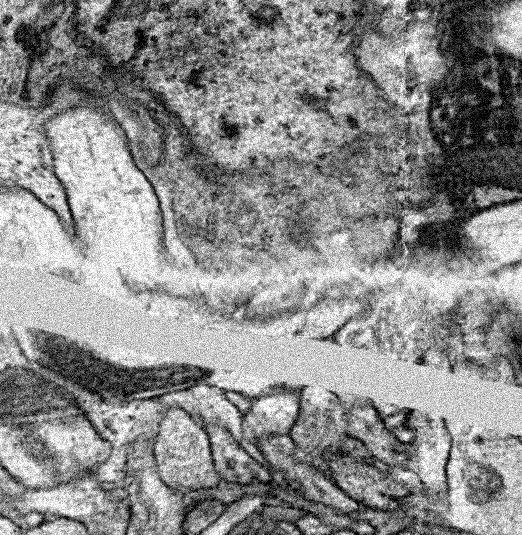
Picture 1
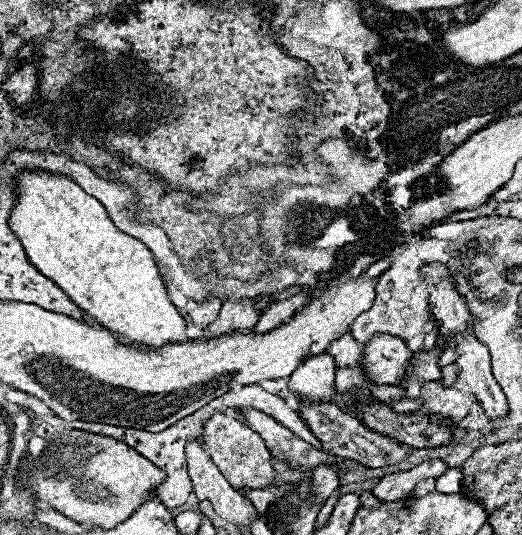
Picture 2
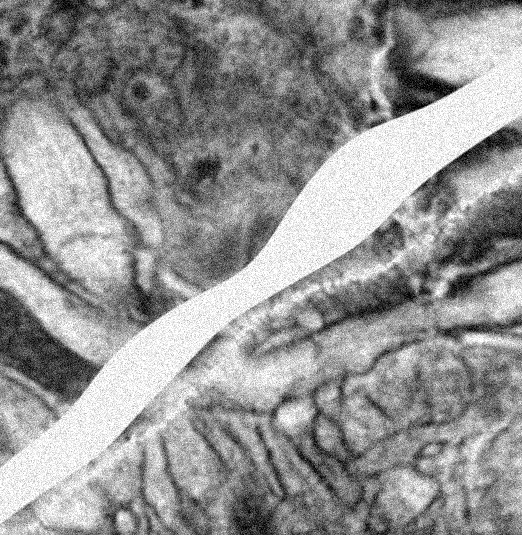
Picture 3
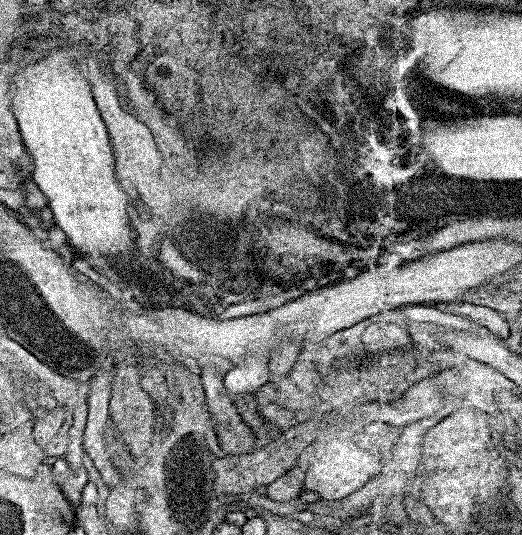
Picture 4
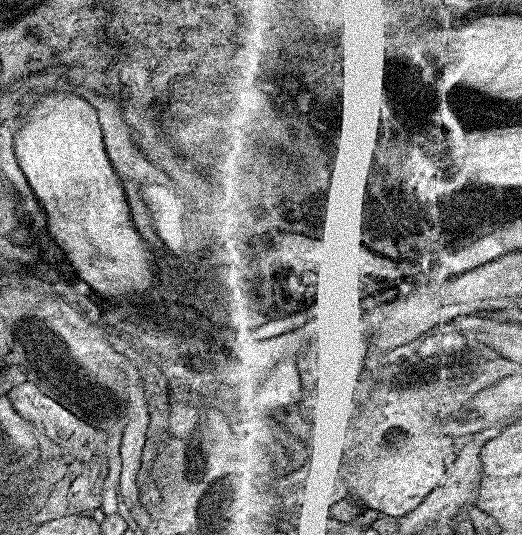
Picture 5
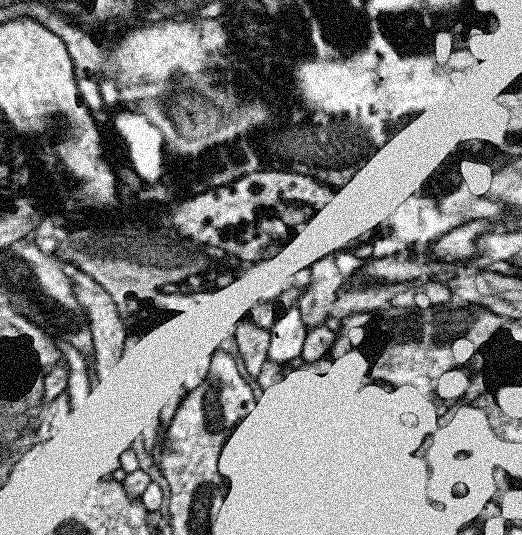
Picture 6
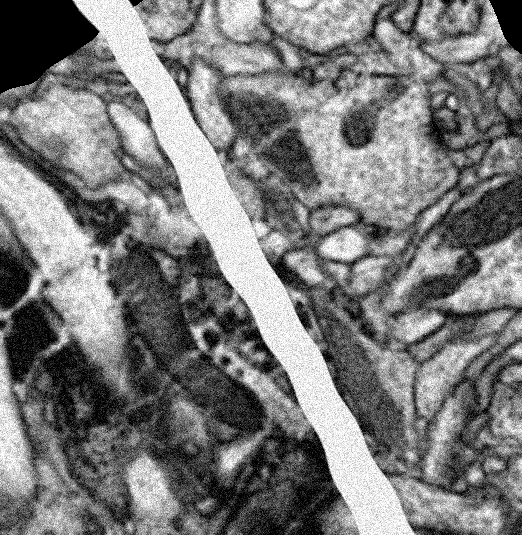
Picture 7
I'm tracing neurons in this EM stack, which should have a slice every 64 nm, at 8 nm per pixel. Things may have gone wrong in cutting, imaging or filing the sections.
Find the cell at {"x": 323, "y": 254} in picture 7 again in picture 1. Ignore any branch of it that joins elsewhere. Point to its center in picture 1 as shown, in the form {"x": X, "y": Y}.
{"x": 275, "y": 414}

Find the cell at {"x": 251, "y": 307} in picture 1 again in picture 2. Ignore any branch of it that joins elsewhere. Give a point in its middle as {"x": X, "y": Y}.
{"x": 279, "y": 314}

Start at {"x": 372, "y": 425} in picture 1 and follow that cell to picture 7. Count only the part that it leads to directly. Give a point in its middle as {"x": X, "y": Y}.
{"x": 325, "y": 220}

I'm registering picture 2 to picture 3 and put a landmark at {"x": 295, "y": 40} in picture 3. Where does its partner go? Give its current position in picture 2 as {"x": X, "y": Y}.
{"x": 247, "y": 21}

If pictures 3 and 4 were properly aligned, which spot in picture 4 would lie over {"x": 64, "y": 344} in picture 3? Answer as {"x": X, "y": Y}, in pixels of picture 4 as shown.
{"x": 68, "y": 323}

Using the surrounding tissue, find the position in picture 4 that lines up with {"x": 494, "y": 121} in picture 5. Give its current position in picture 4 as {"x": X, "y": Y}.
{"x": 448, "y": 111}

